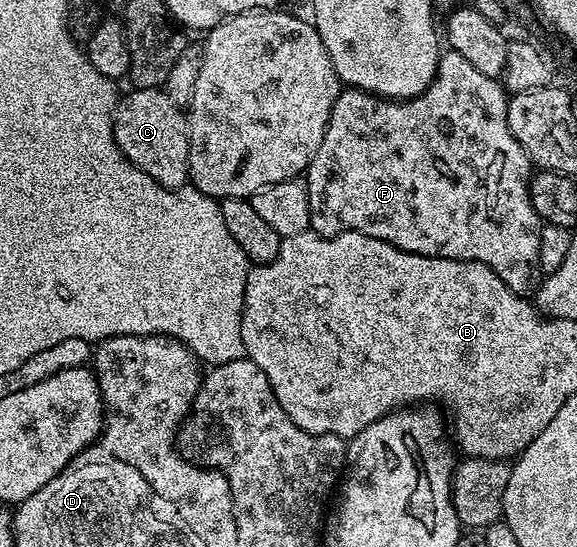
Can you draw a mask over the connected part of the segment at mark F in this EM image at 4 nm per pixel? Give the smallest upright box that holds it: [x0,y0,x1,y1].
[304,51,543,294]

